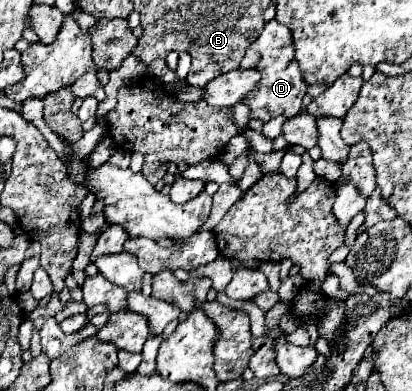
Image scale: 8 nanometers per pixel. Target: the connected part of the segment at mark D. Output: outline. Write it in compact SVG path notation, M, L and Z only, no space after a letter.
M277 20L267 22L263 32L259 34L259 38L247 48L241 68L257 68L261 72L261 84L257 86L257 90L247 94L243 100L251 108L251 118L259 118L259 120L267 122L279 114L291 118L301 112L301 100L307 92L307 84L299 72L297 60L293 56L291 32L287 26L281 26Z

